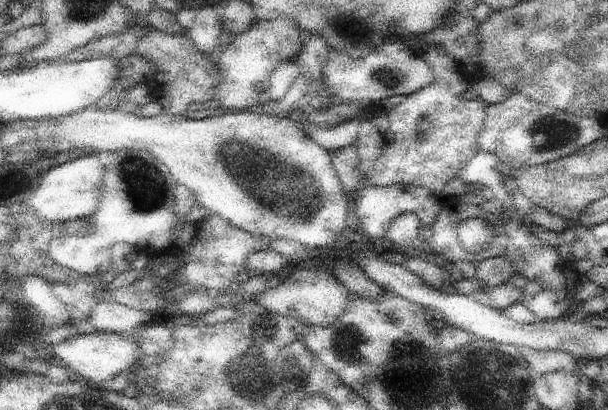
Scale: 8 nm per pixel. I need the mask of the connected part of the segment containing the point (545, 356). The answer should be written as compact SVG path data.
M522 346L519 350L526 358L531 371L538 376L546 376L550 372L566 372L566 374L578 372L576 371L578 358L566 350L540 350L526 346Z

